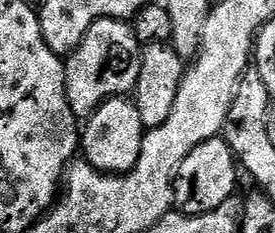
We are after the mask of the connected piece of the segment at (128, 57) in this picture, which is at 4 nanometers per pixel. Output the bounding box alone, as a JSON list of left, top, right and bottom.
[66,16,144,114]

